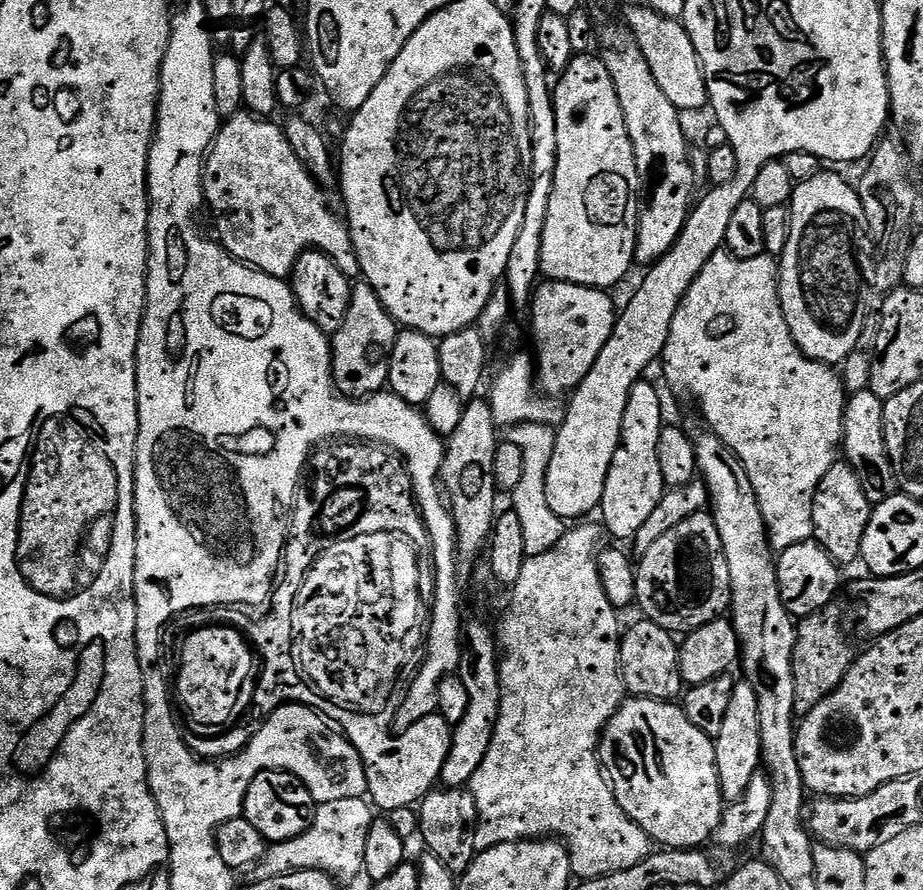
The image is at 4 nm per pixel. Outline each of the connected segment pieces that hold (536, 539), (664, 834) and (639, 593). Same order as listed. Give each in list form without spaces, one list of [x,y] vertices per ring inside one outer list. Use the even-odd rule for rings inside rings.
[[[524,423],[509,429],[506,434],[507,443],[518,446],[525,459],[521,481],[510,494],[512,510],[522,518],[522,531],[525,536],[525,549],[529,556],[546,554],[546,550],[556,547],[563,538],[566,522],[554,510],[550,510],[550,502],[546,502],[546,470],[550,470],[550,458],[554,454],[554,442],[557,429],[550,424]]]
[[[641,696],[625,699],[600,733],[598,751],[618,806],[622,806],[625,817],[638,822],[638,826],[642,826],[645,834],[657,845],[668,850],[700,848],[715,837],[726,807],[718,782],[716,746],[713,737],[702,734],[702,730],[698,730],[698,726],[686,718],[679,703],[647,700]]]
[[[711,511],[695,512],[690,514],[690,518],[686,518],[686,522],[678,522],[678,526],[674,526],[674,530],[666,530],[666,534],[662,534],[662,538],[658,538],[658,542],[654,542],[654,546],[650,546],[650,550],[646,550],[639,557],[636,564],[636,604],[641,608],[643,615],[649,620],[653,620],[658,626],[662,626],[667,632],[673,634],[687,634],[706,626],[714,619],[723,617],[725,613],[732,607],[732,587],[730,586],[730,566],[726,566],[726,554],[722,550],[722,538],[718,536],[718,526],[714,522]]]

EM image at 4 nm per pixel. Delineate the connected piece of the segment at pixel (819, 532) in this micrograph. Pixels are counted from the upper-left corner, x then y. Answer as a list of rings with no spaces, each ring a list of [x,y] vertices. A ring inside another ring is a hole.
[[[838,462],[826,470],[826,478],[818,486],[814,494],[814,530],[812,535],[816,543],[821,544],[830,554],[837,566],[857,563],[862,550],[862,538],[866,534],[866,526],[872,517],[873,504],[862,488],[862,482],[856,471],[847,462]]]

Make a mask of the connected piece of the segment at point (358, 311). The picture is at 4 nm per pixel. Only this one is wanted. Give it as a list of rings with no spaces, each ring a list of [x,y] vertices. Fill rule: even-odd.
[[[356,282],[352,285],[352,297],[350,298],[350,310],[346,310],[346,320],[342,326],[338,326],[336,332],[331,333],[332,346],[332,382],[336,385],[337,392],[347,396],[350,400],[363,400],[376,395],[388,383],[388,371],[390,370],[390,354],[394,354],[394,342],[398,325],[394,317],[382,306],[378,294],[369,284]]]

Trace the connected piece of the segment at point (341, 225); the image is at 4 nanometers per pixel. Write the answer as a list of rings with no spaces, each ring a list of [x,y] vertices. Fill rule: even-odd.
[[[242,110],[237,116],[227,117],[220,125],[212,147],[204,162],[204,203],[216,219],[215,239],[235,260],[250,268],[257,268],[271,276],[291,277],[292,267],[298,258],[309,250],[325,252],[349,278],[360,276],[358,254],[352,245],[348,225],[332,213],[329,197],[316,185],[316,180],[298,162],[298,154],[290,150],[286,134],[279,123],[252,115]]]

